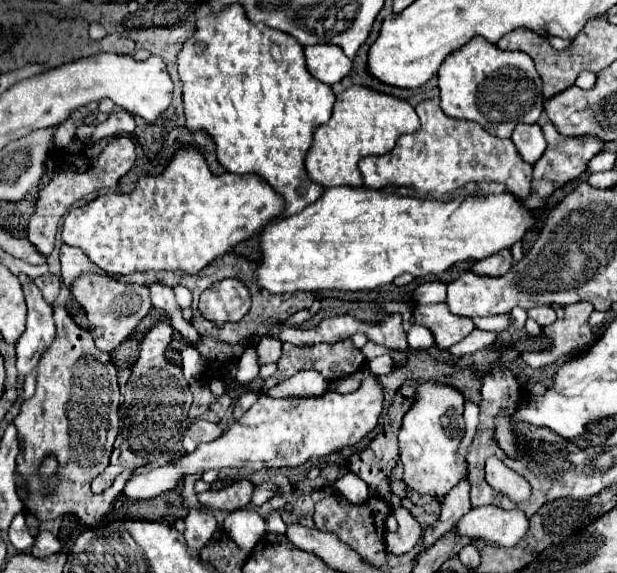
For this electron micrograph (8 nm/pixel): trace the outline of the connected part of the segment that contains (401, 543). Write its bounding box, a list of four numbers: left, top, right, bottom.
[385,507,423,555]

